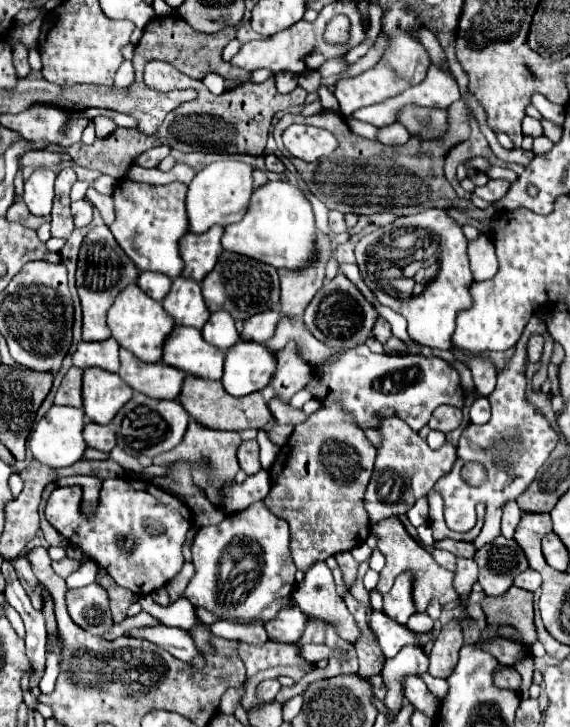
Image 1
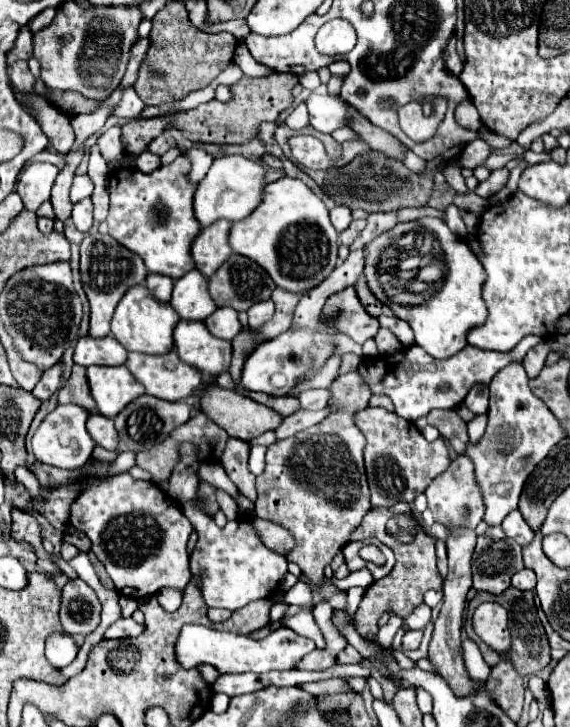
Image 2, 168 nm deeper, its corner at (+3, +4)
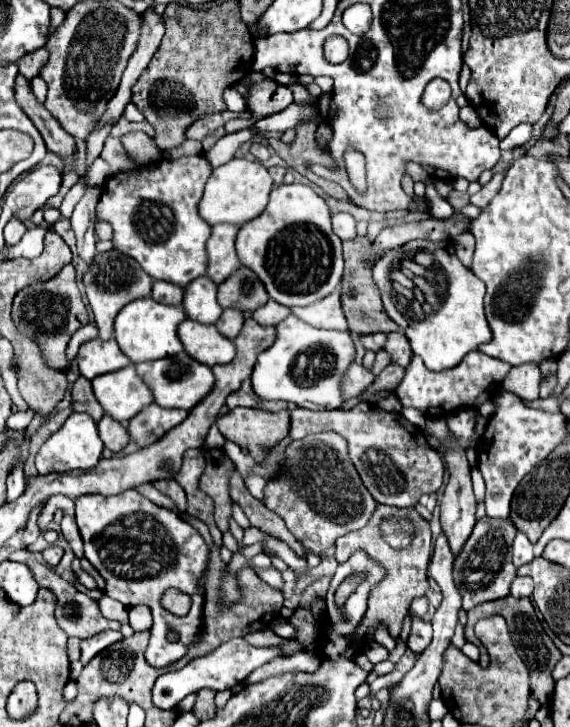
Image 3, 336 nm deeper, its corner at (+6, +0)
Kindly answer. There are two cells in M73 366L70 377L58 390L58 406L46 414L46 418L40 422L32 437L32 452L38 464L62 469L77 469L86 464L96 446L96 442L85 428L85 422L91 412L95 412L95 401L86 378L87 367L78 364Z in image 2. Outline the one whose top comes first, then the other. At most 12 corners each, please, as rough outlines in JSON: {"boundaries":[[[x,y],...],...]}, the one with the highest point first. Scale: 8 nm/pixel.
{"boundaries":[[[73,366],[58,390],[58,404],[95,412],[87,367]],[[58,404],[31,441],[37,463],[85,465],[96,442],[91,412]]]}

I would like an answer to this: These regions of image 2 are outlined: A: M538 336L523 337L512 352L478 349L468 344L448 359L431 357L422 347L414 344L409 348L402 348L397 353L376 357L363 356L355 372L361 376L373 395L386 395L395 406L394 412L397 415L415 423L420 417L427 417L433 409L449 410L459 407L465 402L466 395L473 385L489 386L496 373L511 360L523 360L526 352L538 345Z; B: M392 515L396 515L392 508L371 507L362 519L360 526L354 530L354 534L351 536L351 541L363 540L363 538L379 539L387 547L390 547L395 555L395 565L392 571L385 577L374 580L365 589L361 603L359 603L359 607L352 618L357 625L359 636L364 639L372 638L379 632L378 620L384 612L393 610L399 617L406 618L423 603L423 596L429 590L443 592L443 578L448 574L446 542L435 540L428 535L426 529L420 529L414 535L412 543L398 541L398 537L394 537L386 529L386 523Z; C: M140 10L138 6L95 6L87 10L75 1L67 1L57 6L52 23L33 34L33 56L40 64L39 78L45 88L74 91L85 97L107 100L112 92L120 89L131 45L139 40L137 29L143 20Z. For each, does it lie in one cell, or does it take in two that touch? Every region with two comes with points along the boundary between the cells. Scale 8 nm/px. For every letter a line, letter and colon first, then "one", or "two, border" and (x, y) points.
A: one
B: two, border (435, 540), (436, 568), (443, 577)
C: one

